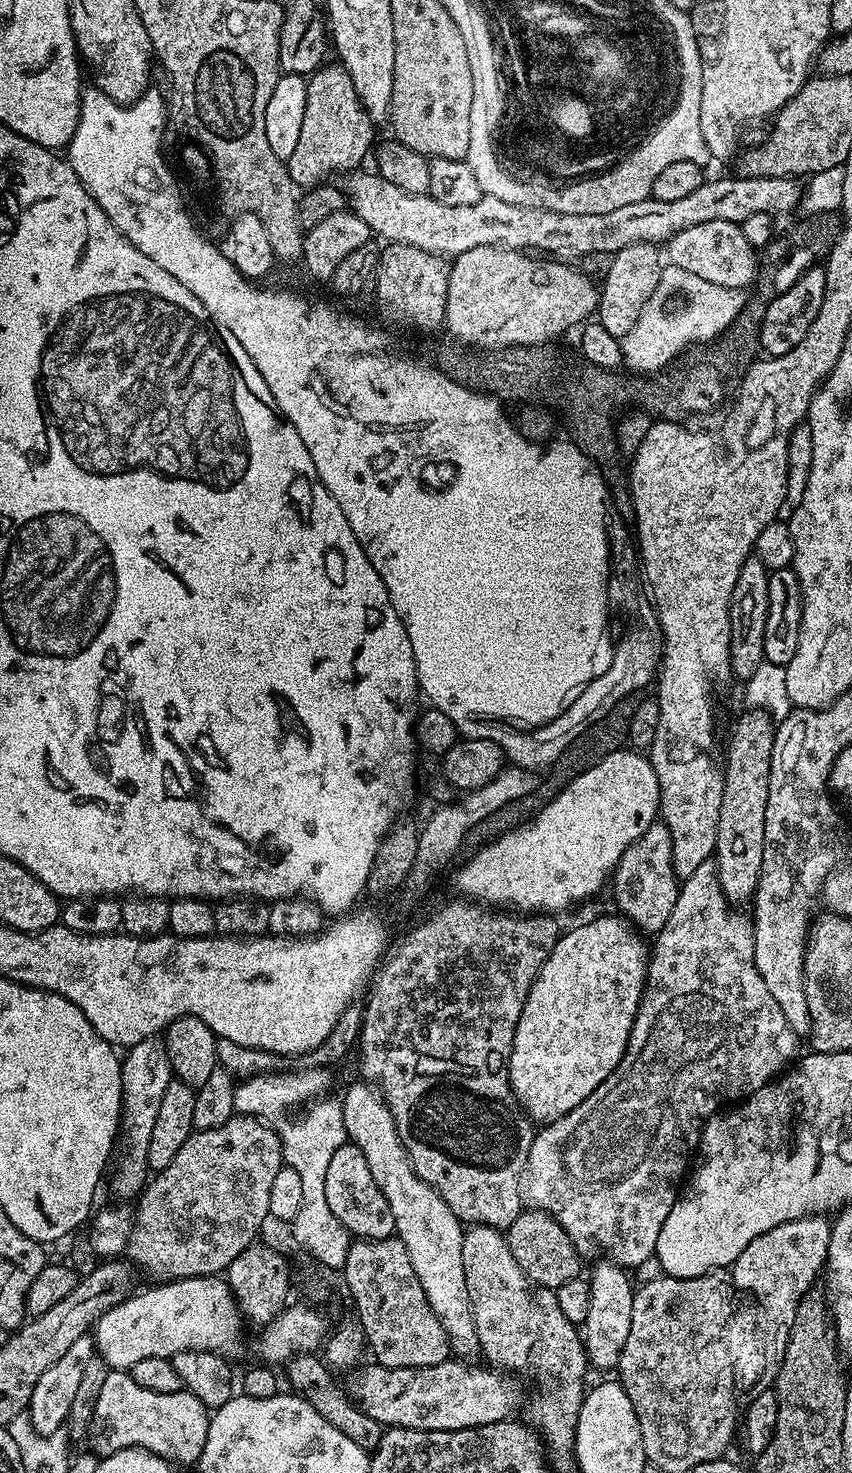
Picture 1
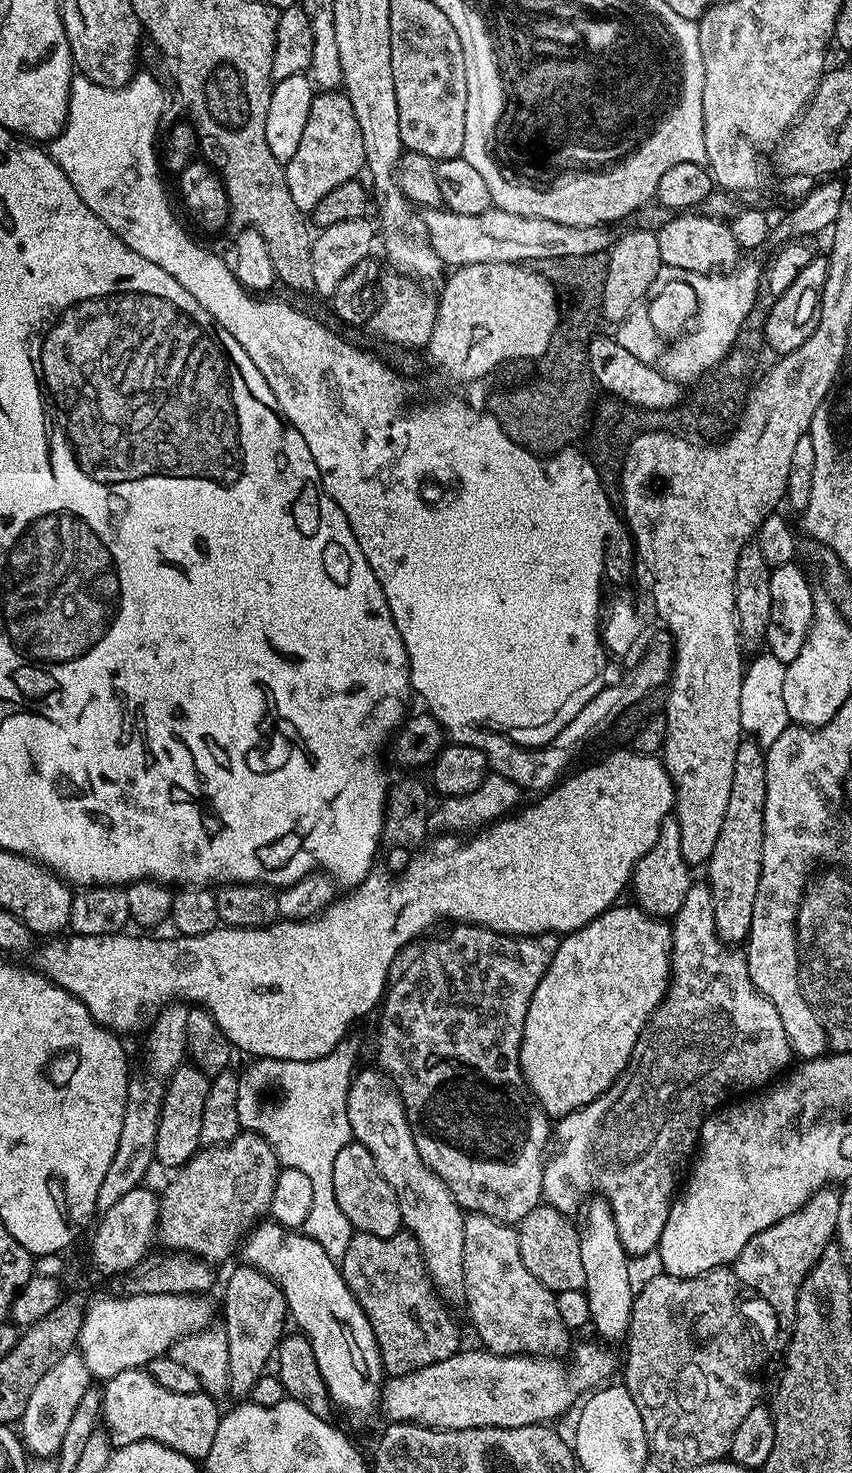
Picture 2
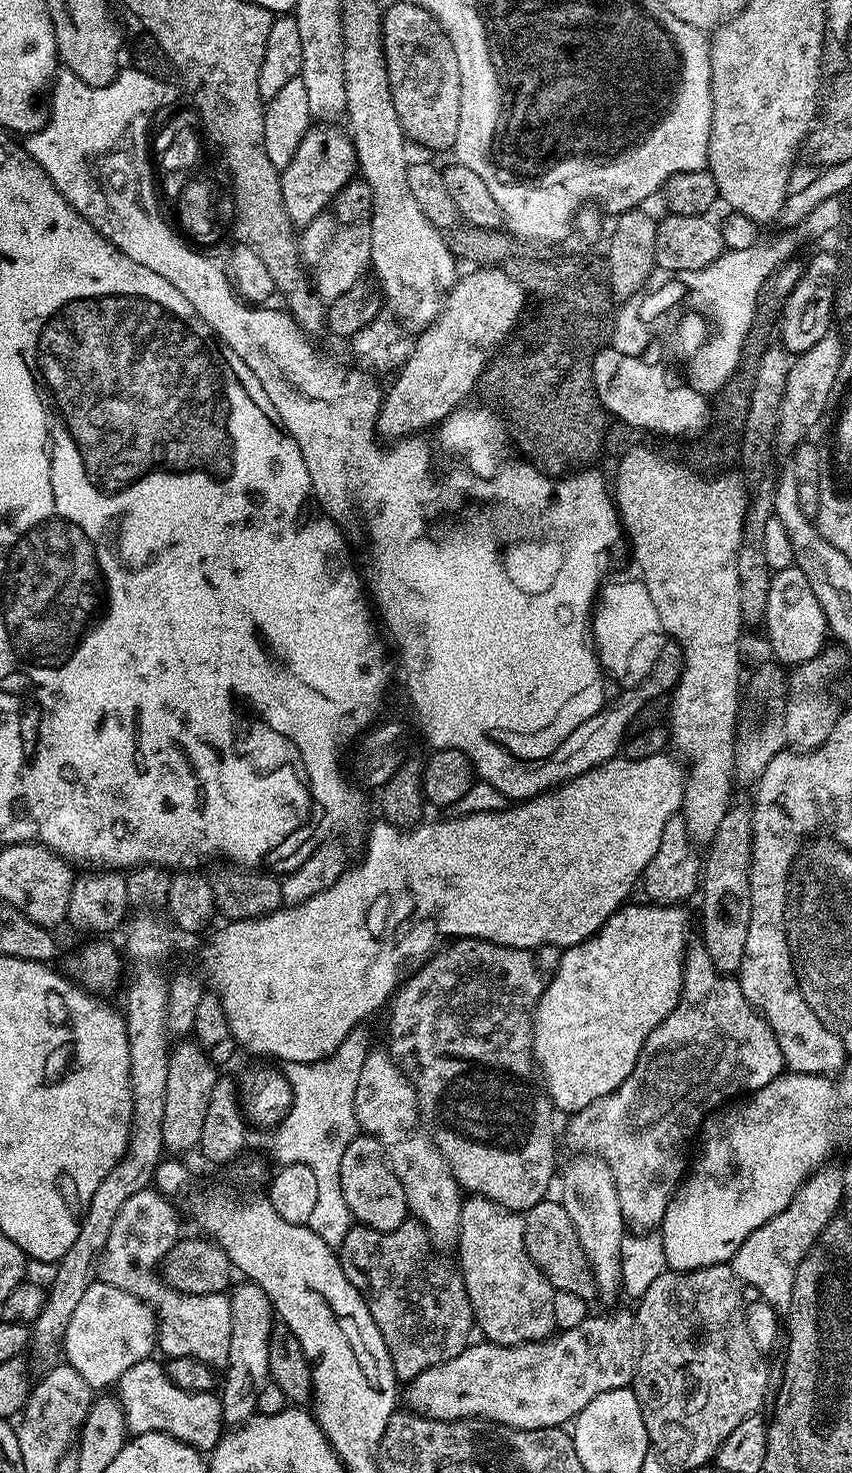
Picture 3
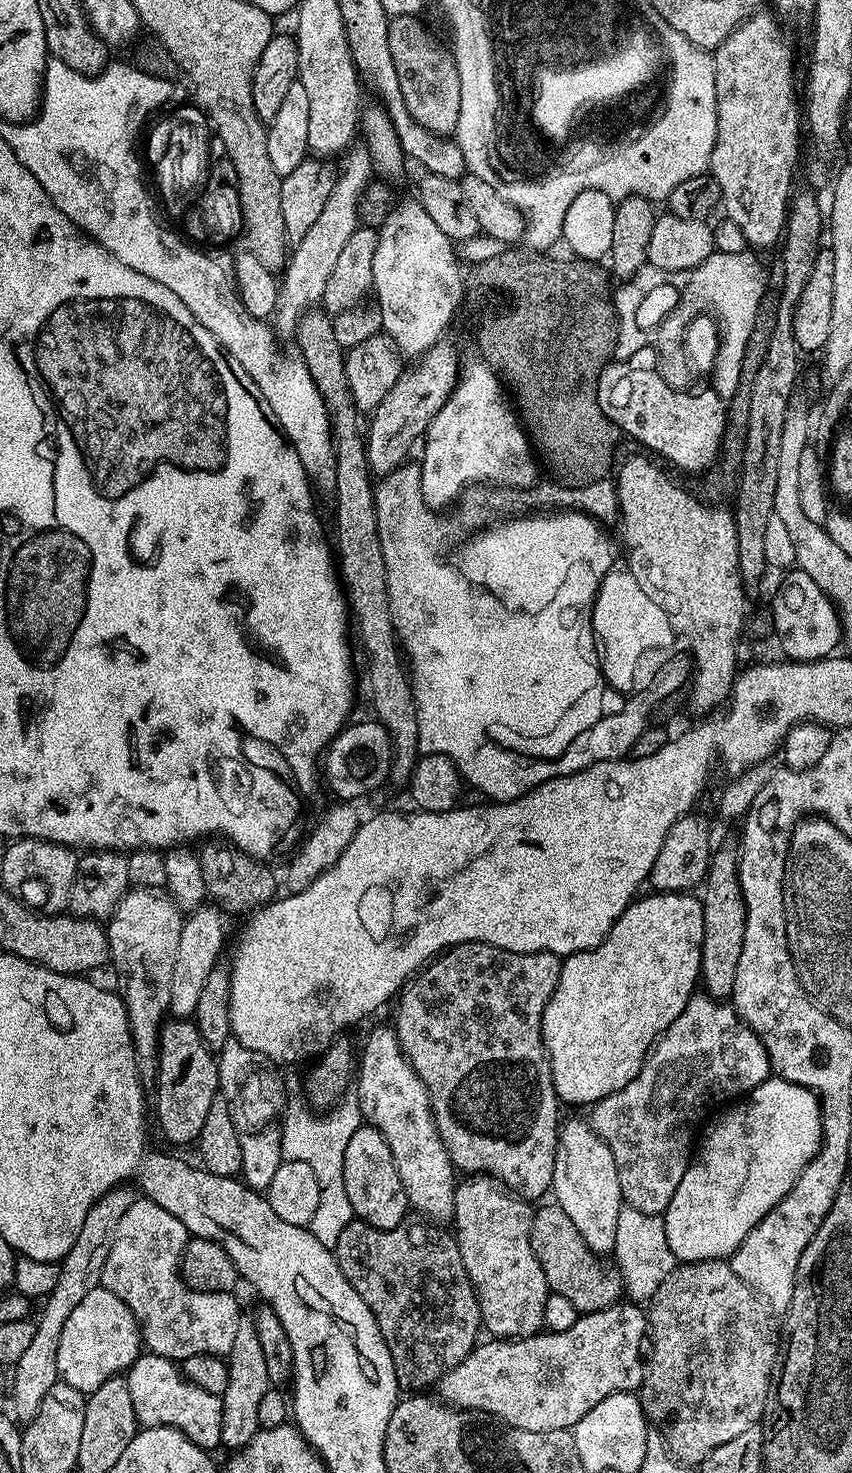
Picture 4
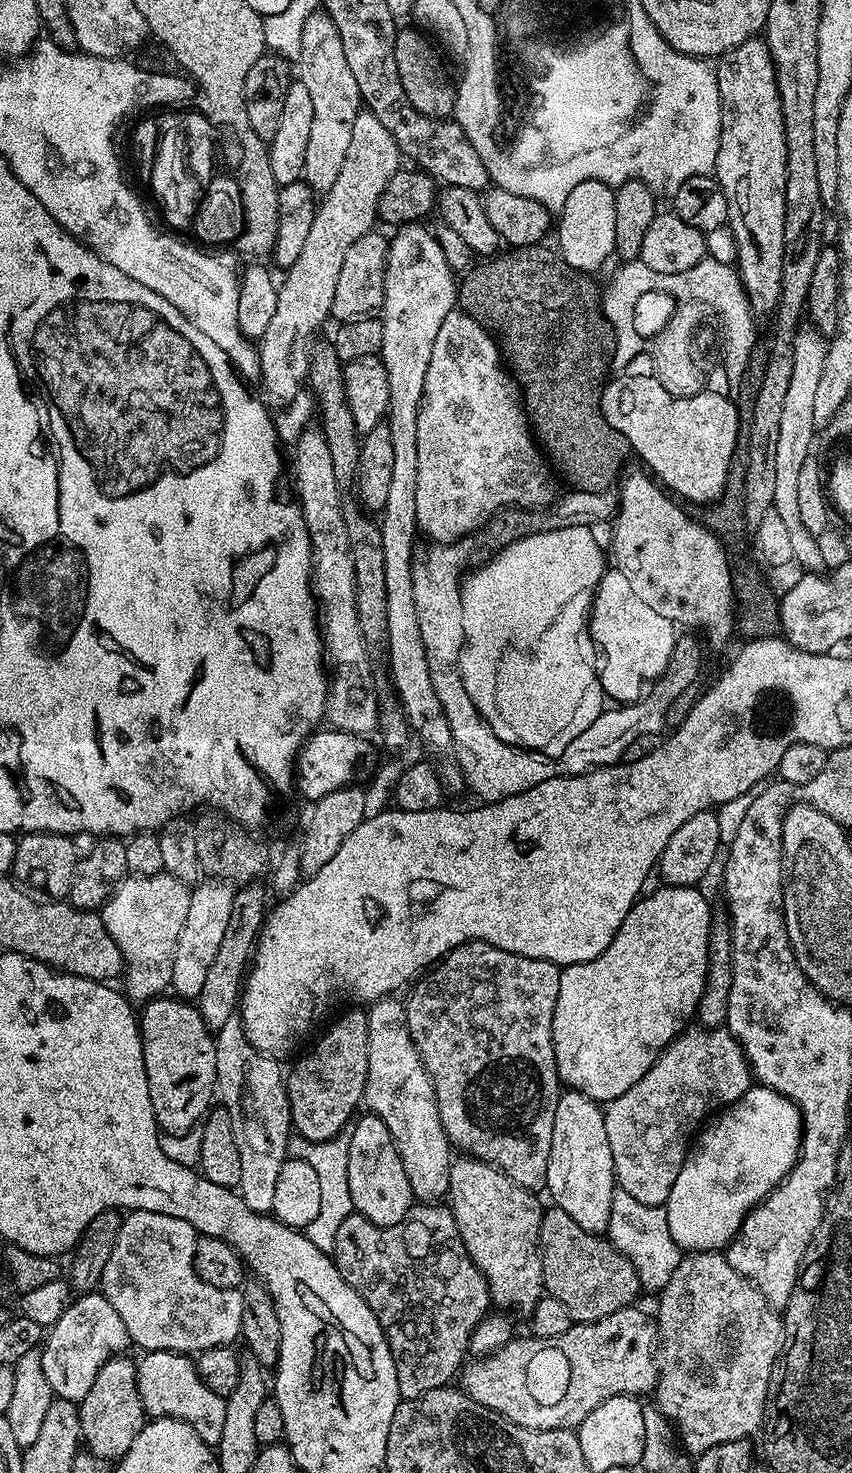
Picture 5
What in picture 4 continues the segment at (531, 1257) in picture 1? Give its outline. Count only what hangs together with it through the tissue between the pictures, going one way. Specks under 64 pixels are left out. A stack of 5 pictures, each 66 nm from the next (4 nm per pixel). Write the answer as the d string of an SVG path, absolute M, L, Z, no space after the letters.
M554 1202L544 1203L539 1205L541 1208L537 1207L533 1211L530 1242L538 1258L538 1266L542 1266L542 1274L546 1274L549 1289L562 1294L562 1298L570 1298L580 1314L597 1312L617 1303L622 1296L619 1272L611 1267L608 1269L600 1261L603 1259L592 1252L586 1242L582 1242L582 1234L578 1234L574 1222L566 1218L566 1210L562 1210Z

